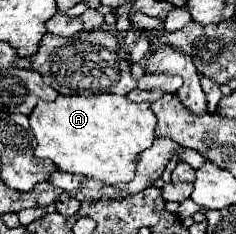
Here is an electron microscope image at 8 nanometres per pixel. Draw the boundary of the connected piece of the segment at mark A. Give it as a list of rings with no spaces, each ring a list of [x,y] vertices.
[[[58,96],[54,102],[40,100],[36,104],[30,114],[30,126],[36,136],[36,158],[48,158],[64,172],[114,184],[114,170],[130,168],[130,152],[142,152],[152,146],[156,116],[148,102],[136,104],[124,96]]]

